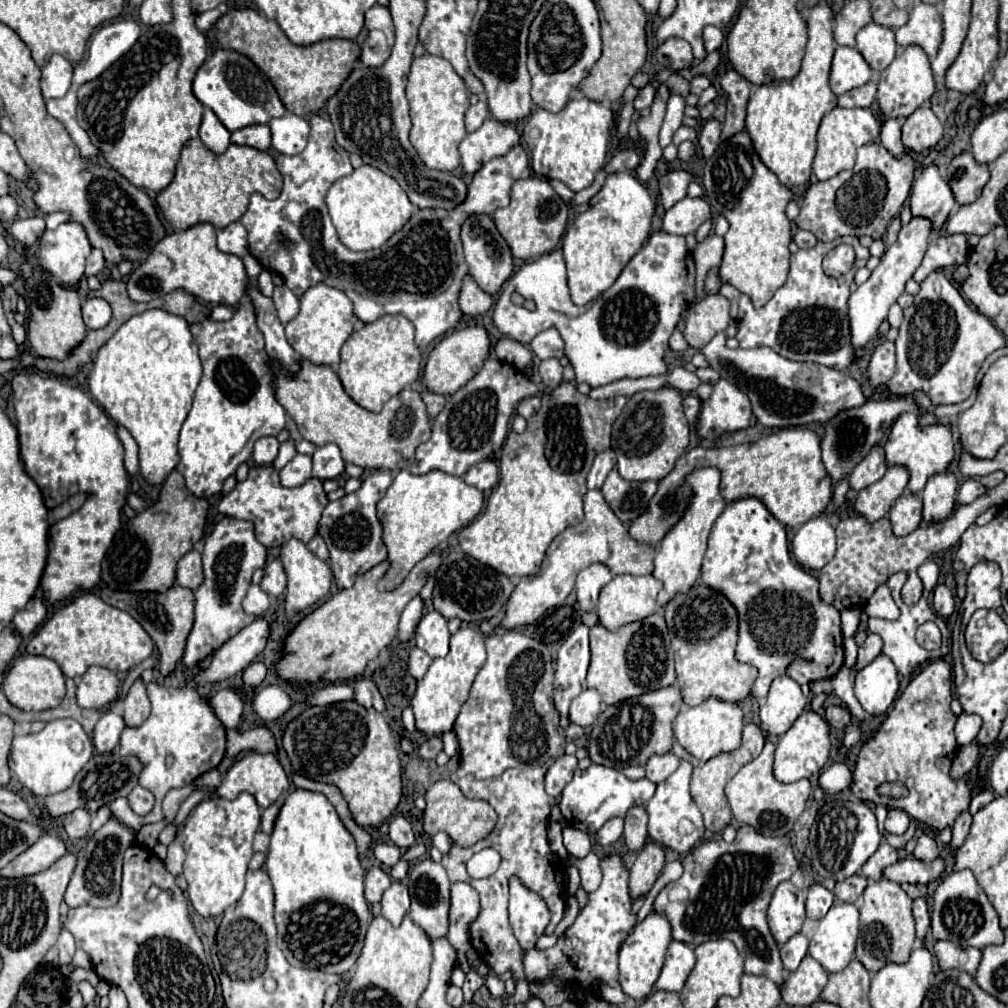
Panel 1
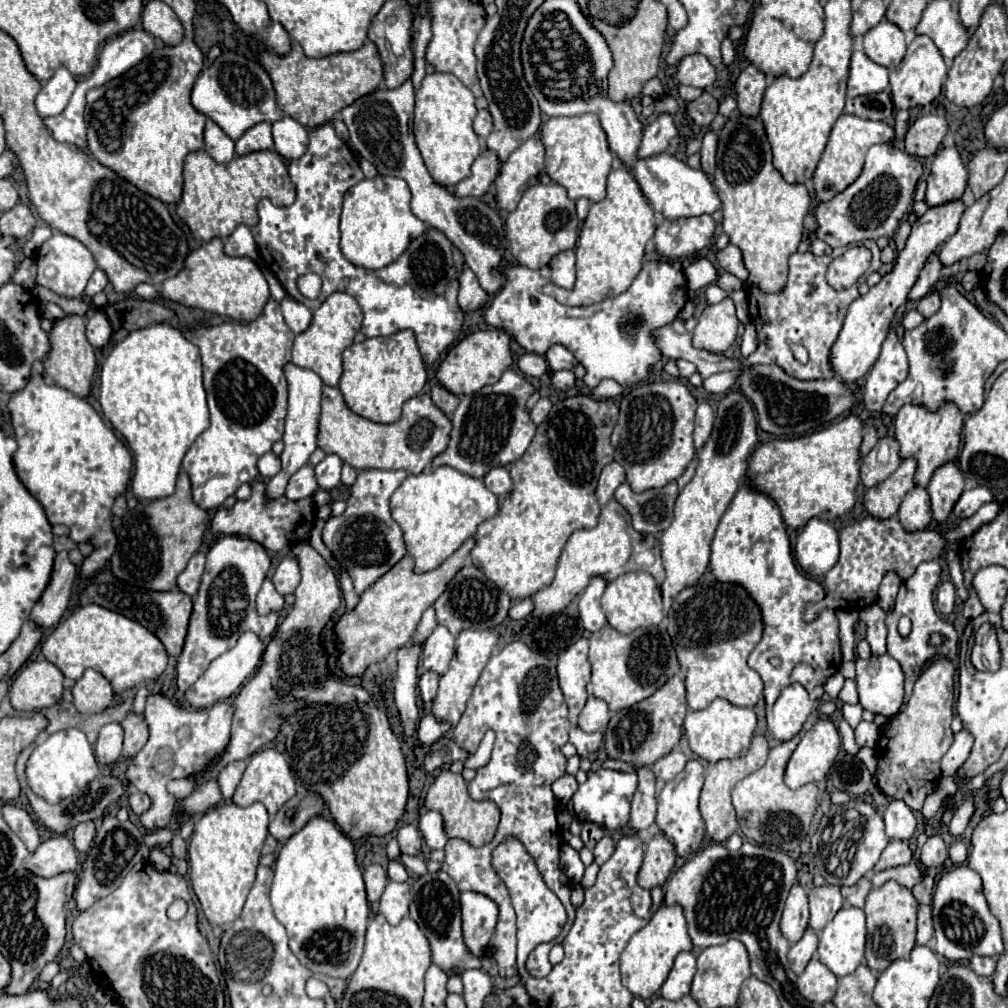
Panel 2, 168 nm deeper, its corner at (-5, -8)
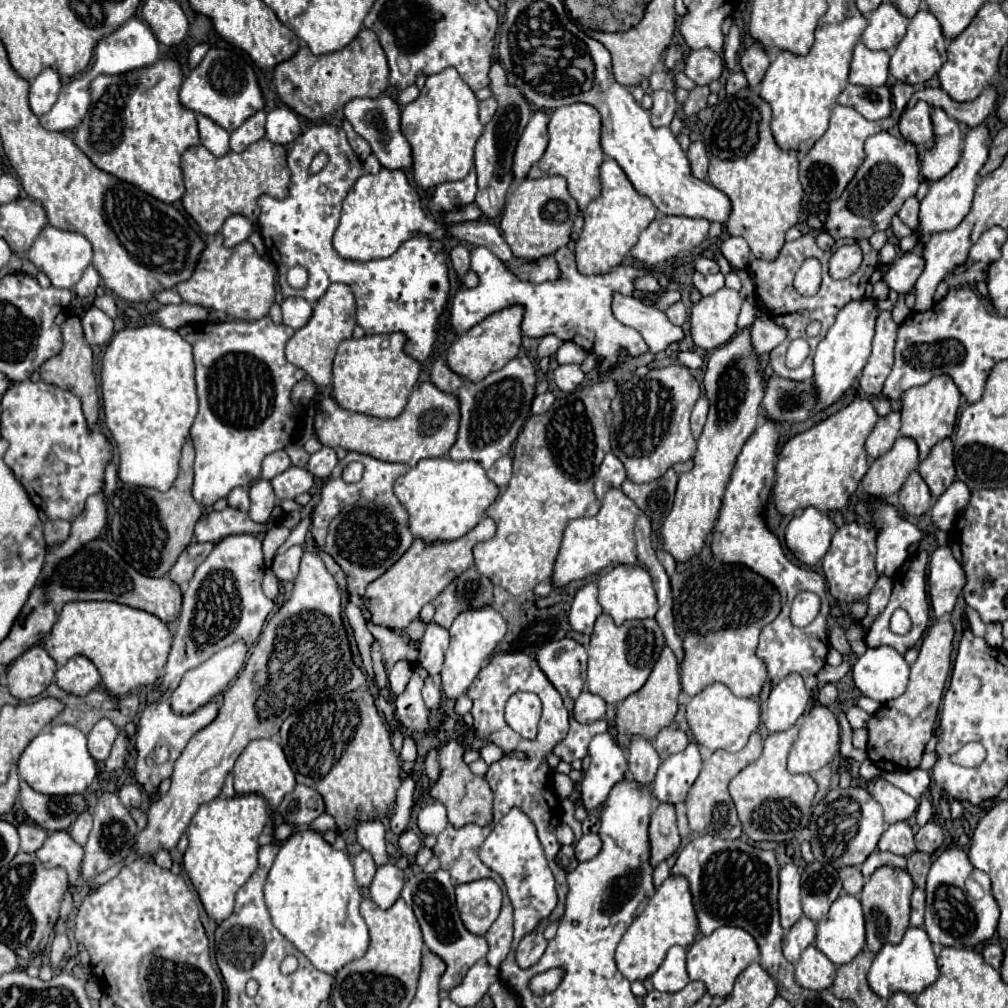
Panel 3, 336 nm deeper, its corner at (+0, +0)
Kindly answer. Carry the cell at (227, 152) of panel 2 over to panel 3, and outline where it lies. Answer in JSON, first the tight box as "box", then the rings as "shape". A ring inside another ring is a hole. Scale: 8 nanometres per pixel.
{"box":[197,114,229,156],"shape":[[[197,114],[199,122],[199,136],[201,144],[215,156],[225,156],[229,152],[229,132],[217,126],[213,120],[209,120],[203,114]]]}

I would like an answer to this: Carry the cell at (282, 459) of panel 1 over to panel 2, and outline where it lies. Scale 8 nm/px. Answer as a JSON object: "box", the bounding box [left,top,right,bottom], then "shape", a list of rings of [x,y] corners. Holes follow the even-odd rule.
{"box":[266,362,322,496],"shape":[[[292,362],[284,364],[284,374],[288,380],[288,416],[286,416],[286,432],[284,432],[284,452],[280,454],[282,470],[266,480],[268,496],[282,496],[288,484],[288,478],[302,468],[310,454],[316,450],[316,434],[318,434],[318,416],[320,416],[320,396],[322,396],[322,380],[316,372],[300,368]]]}

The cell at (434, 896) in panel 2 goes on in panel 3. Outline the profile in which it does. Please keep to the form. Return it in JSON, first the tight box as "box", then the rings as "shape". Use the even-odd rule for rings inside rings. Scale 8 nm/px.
{"box":[401,870,489,992],"shape":[[[437,870],[435,874],[427,874],[427,872],[411,874],[405,882],[401,896],[407,904],[413,904],[413,912],[423,930],[425,946],[437,956],[441,956],[447,964],[447,972],[441,976],[441,990],[445,992],[453,990],[457,984],[461,984],[467,970],[479,960],[483,960],[485,954],[489,952],[485,936],[475,936],[463,926],[455,906],[455,888],[445,870]]]}

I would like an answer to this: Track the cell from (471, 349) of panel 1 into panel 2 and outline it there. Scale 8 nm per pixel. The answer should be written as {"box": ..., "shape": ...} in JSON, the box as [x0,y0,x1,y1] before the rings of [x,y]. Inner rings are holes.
{"box":[436,330,512,396],"shape":[[[478,330],[478,332],[462,338],[448,352],[448,356],[444,358],[444,362],[440,364],[440,368],[436,372],[436,378],[438,378],[438,384],[444,386],[448,392],[452,392],[456,396],[464,396],[464,394],[478,392],[486,384],[494,384],[496,380],[500,380],[502,372],[510,364],[512,364],[512,356],[510,356],[508,334],[502,330]]]}

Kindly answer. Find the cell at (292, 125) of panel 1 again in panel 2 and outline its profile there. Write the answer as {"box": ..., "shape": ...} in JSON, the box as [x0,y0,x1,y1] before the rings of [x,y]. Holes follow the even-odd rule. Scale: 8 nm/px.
{"box":[272,116,308,160],"shape":[[[284,116],[282,120],[272,124],[272,136],[274,136],[274,150],[284,156],[286,160],[300,158],[308,148],[308,132],[306,128],[296,122],[290,116]]]}

